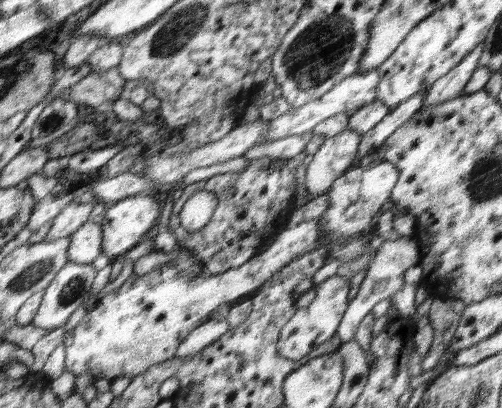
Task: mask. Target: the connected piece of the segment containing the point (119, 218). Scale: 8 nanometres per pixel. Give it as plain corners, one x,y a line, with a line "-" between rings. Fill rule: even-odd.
139,194
108,207
102,221
102,253
112,258
133,249
157,223
161,209
153,194

